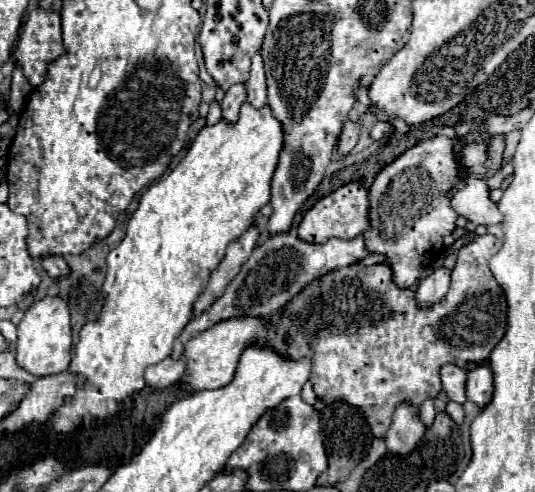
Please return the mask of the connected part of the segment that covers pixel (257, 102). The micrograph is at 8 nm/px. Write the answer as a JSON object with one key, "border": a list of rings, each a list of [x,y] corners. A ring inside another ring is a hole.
{"border":[[[261,54],[253,56],[251,60],[251,76],[245,82],[247,88],[247,102],[255,108],[261,108],[267,104],[267,82],[265,82],[265,70],[263,70],[263,58]]]}

